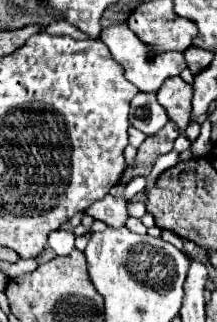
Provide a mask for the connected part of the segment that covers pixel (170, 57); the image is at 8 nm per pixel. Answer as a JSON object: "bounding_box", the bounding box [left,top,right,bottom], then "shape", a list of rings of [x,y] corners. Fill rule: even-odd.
{"bounding_box":[101,23,187,93],"shape":[[[125,23],[113,25],[113,27],[105,29],[105,31],[101,33],[101,41],[109,47],[113,59],[125,69],[125,79],[131,81],[131,83],[133,83],[139,91],[143,91],[143,93],[155,93],[155,91],[163,85],[165,79],[179,75],[179,73],[187,67],[183,53],[177,53],[177,51],[159,53],[159,55],[153,55],[153,59],[149,59],[149,55],[153,53],[153,49],[151,49],[151,47],[145,47],[145,45],[139,41],[139,37],[137,37]]]}

